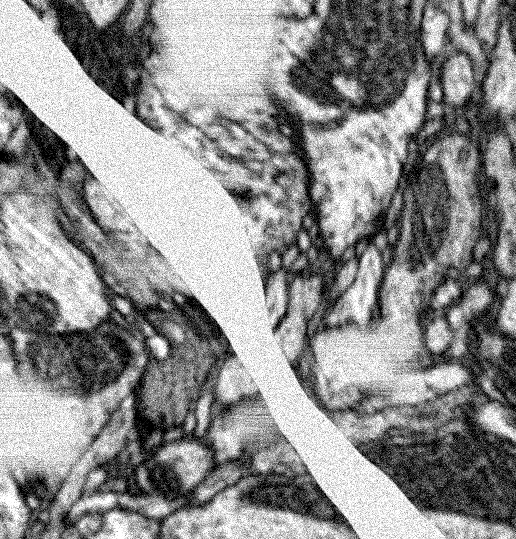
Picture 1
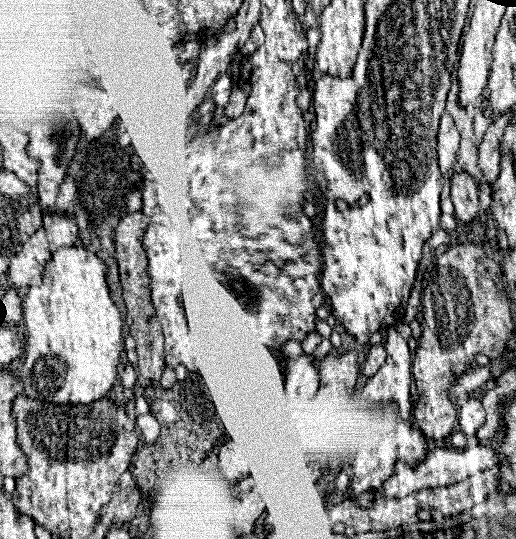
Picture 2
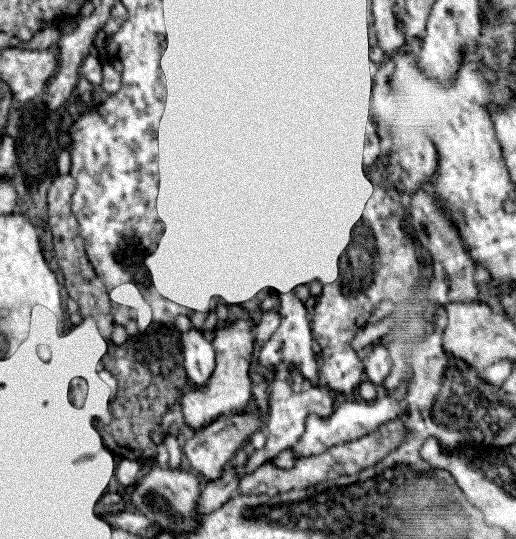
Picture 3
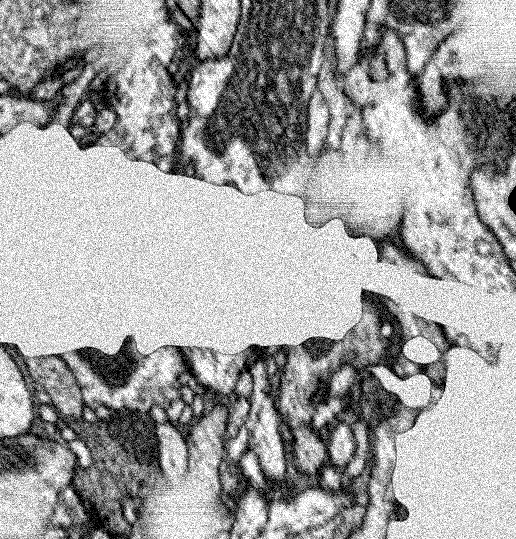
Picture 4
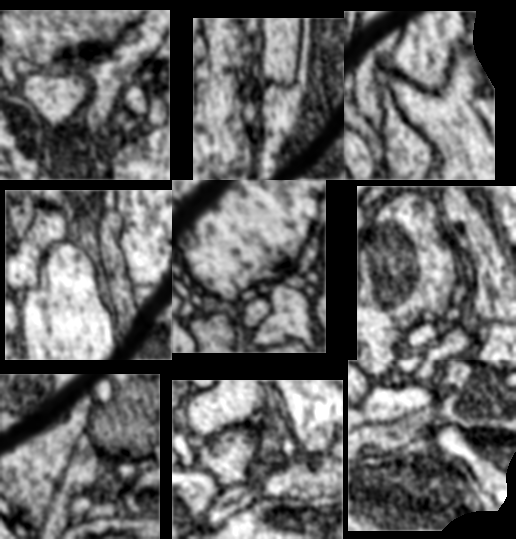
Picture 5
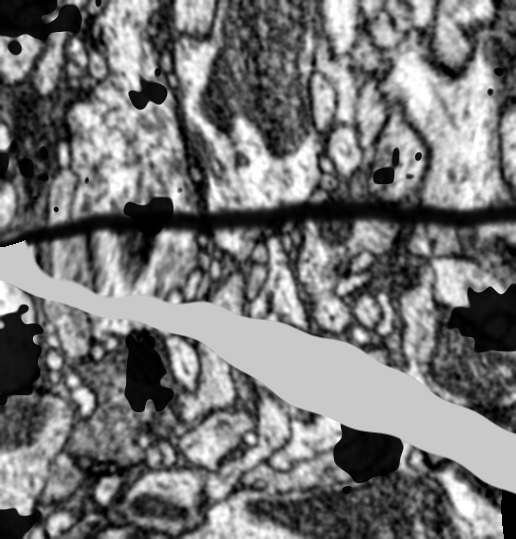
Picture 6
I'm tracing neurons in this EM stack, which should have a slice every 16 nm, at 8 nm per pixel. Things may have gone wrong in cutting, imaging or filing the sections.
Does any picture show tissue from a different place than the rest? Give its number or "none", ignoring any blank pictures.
none

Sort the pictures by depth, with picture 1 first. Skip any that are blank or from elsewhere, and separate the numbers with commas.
1, 5, 2, 3, 6, 4

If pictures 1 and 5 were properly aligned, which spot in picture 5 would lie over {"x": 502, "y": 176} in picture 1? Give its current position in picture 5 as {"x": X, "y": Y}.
{"x": 466, "y": 219}

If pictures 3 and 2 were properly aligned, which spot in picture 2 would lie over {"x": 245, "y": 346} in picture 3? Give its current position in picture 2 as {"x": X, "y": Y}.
{"x": 351, "y": 379}

